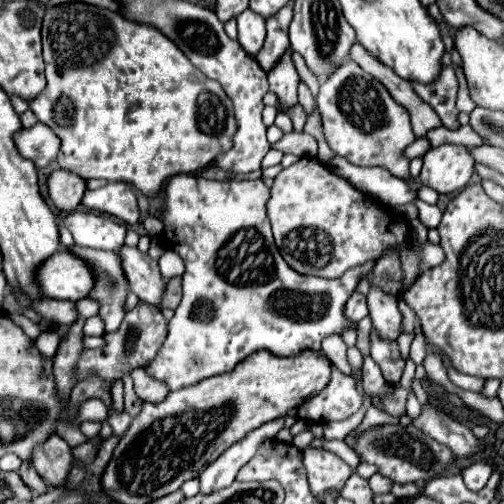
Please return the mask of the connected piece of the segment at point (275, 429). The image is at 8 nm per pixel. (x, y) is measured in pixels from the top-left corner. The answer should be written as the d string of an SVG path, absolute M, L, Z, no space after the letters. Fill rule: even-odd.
M275 419L257 427L243 441L231 445L221 457L217 457L217 461L209 463L201 473L201 493L211 493L215 489L231 485L235 481L237 471L257 453L259 445L263 441L275 439L277 433L283 429L283 425L285 425L283 419Z

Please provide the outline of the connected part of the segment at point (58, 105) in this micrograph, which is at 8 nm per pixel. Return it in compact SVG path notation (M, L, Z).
M69 3L69 5L57 5L47 9L45 19L43 19L43 59L45 59L45 77L47 77L47 85L41 91L41 97L29 101L29 109L35 113L35 117L45 123L47 127L51 127L55 131L55 135L61 139L61 149L57 153L57 163L61 169L71 171L83 179L105 179L105 181L125 181L131 183L135 191L143 193L145 197L157 197L163 191L163 185L169 177L179 175L179 173L187 173L187 175L195 175L201 169L205 169L207 165L211 165L221 153L231 149L231 139L233 133L237 131L237 119L233 119L233 103L231 99L225 95L223 87L217 81L207 79L183 53L181 49L177 49L177 45L173 41L169 41L161 31L157 31L151 25L141 25L135 21L127 21L123 19L119 13L109 11L109 9L101 9L101 7L93 7L93 5L85 5L85 3Z

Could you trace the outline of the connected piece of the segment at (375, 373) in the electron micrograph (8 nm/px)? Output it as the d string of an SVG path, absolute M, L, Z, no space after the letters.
M363 357L363 391L369 395L369 397L377 397L377 395L383 395L383 393L389 393L393 385L387 383L381 375L381 369L379 365L373 361L373 357Z

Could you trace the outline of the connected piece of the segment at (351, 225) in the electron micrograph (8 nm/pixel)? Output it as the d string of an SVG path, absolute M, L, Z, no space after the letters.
M301 157L275 177L267 213L279 253L301 275L335 279L355 265L377 261L385 249L397 247L405 271L403 287L409 287L417 271L431 269L443 261L441 245L425 243L423 251L415 253L409 245L409 225L397 211L371 199L313 157Z

